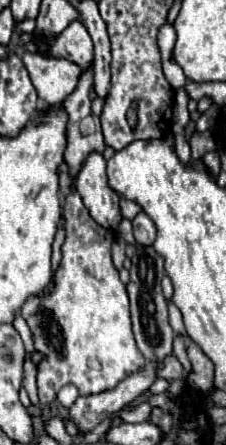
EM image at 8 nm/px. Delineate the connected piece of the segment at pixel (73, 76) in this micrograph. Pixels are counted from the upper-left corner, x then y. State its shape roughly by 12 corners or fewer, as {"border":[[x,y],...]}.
{"border":[[25,52],[39,98],[49,106],[73,92],[79,66]]}

